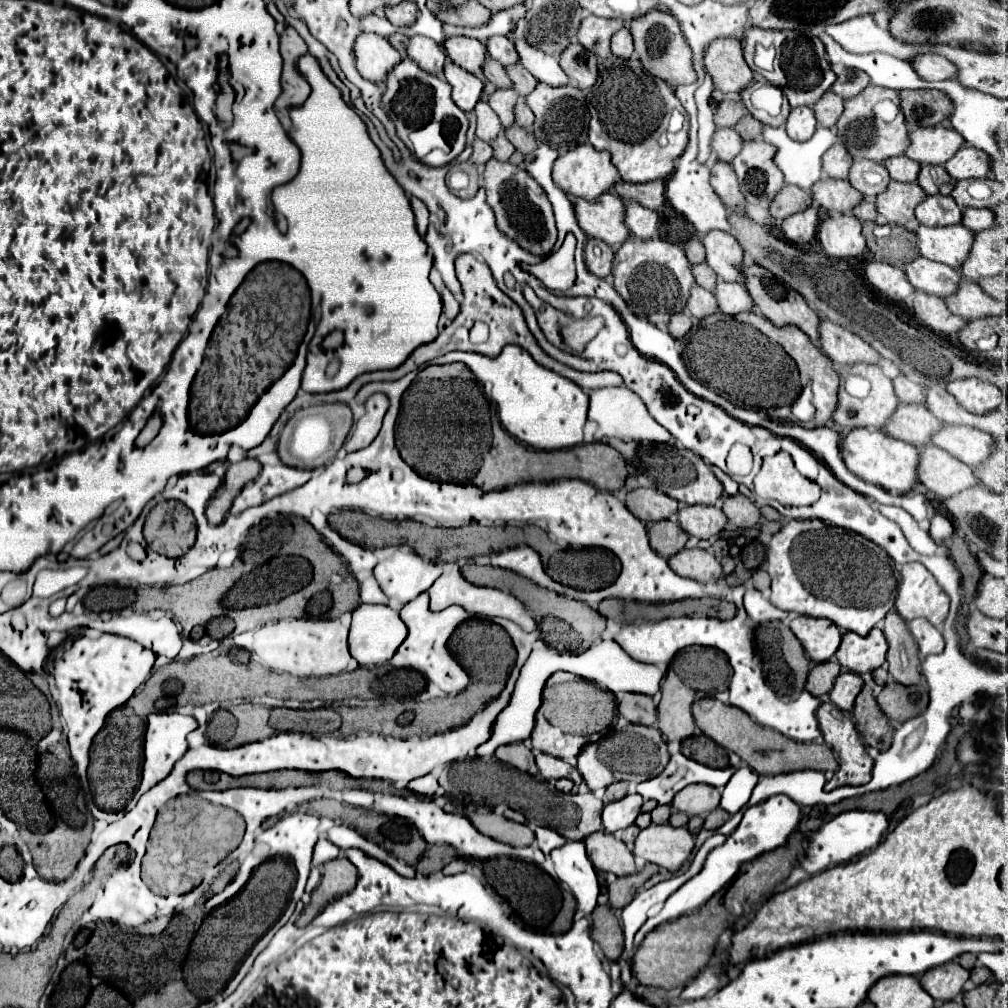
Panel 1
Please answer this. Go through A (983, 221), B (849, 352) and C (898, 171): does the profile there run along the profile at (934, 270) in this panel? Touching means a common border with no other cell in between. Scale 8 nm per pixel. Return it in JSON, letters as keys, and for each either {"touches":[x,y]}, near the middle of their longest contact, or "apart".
{"A":"apart","B":"apart","C":"apart"}

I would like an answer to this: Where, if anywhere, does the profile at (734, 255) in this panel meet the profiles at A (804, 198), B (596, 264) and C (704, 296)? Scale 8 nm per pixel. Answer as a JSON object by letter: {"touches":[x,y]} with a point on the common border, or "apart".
{"A":"apart","B":"apart","C":"apart"}

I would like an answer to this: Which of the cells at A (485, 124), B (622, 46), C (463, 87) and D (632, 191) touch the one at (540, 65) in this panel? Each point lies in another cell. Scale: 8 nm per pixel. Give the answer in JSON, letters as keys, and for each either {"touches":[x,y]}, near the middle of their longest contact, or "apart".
{"A":"apart","B":"apart","C":"apart","D":"apart"}

